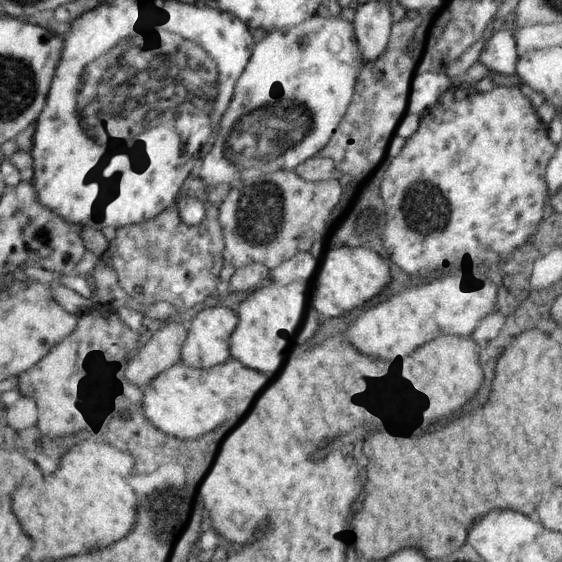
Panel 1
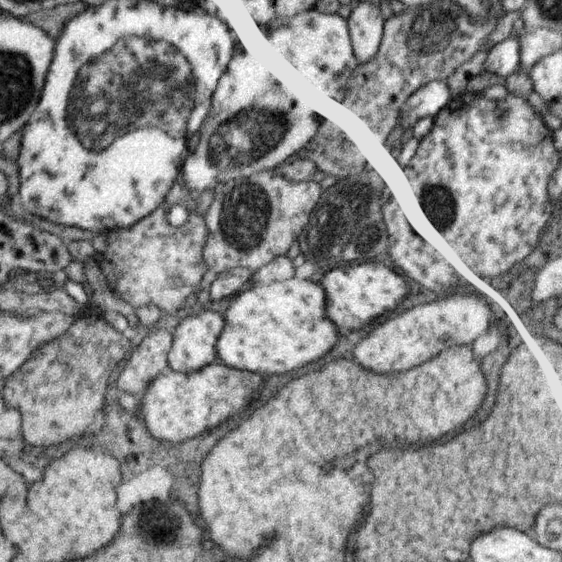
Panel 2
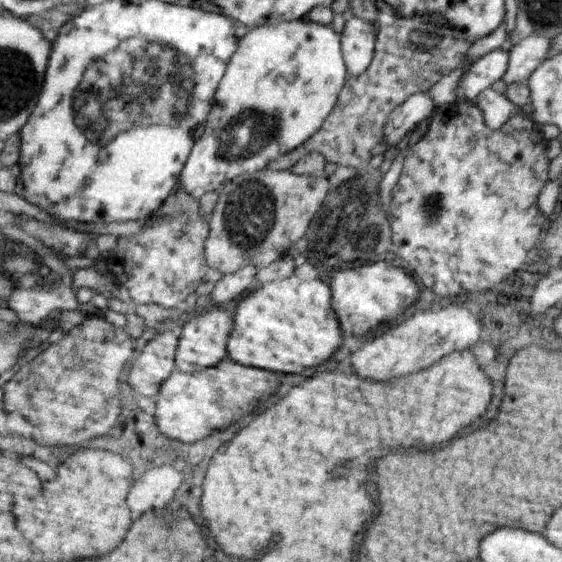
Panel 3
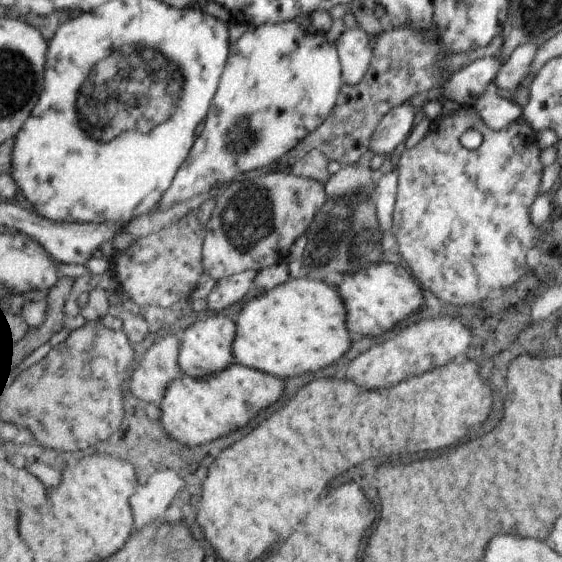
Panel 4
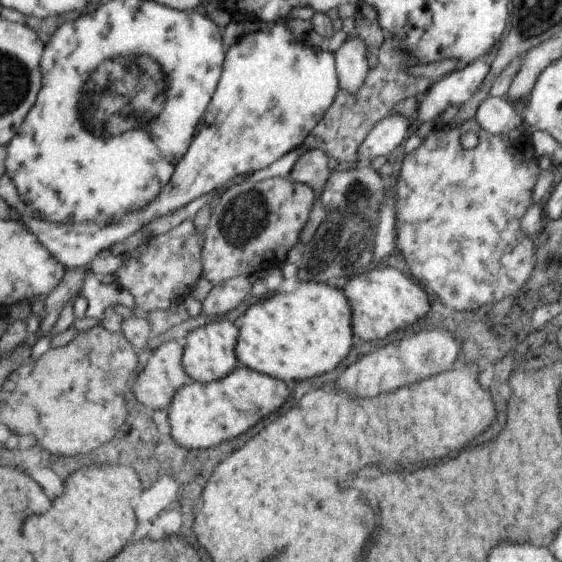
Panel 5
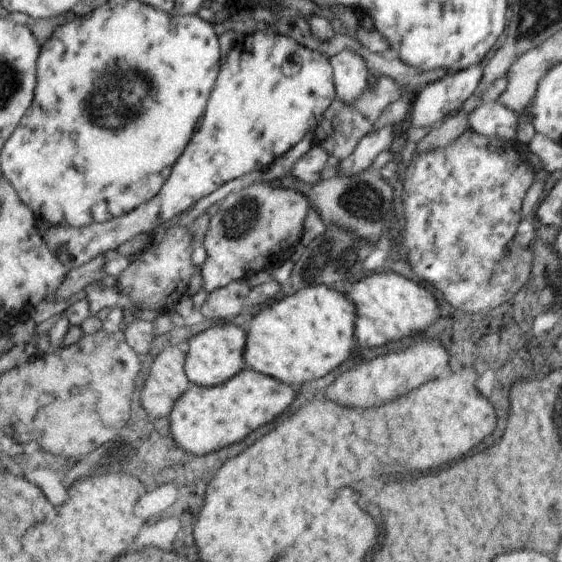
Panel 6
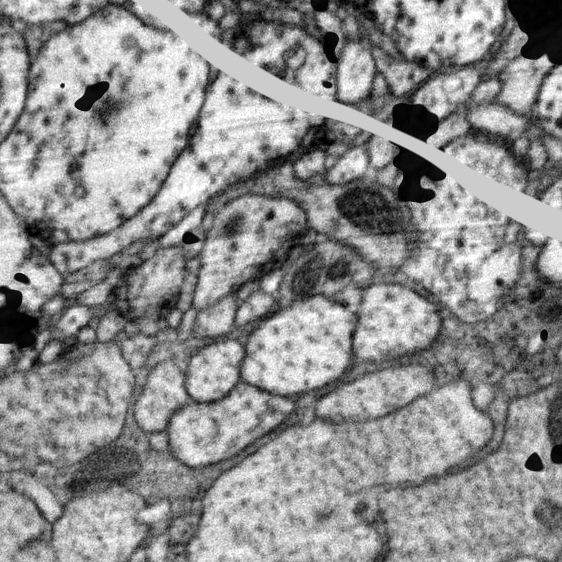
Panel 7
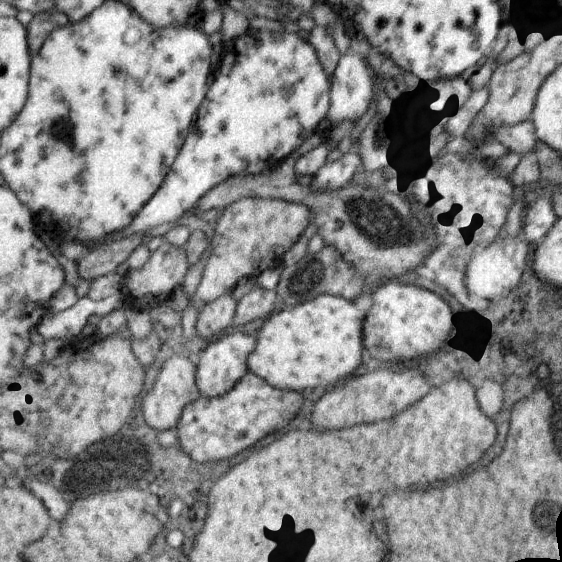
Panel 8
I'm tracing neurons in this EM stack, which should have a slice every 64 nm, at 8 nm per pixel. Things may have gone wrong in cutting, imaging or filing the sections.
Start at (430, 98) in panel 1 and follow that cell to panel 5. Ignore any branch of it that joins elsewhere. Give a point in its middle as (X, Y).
(391, 131)

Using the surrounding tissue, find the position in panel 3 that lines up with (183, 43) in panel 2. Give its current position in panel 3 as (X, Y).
(189, 37)

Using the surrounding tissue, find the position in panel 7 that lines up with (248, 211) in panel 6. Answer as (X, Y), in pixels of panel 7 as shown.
(246, 215)

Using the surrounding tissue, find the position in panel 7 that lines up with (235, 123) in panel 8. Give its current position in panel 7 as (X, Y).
(231, 129)

